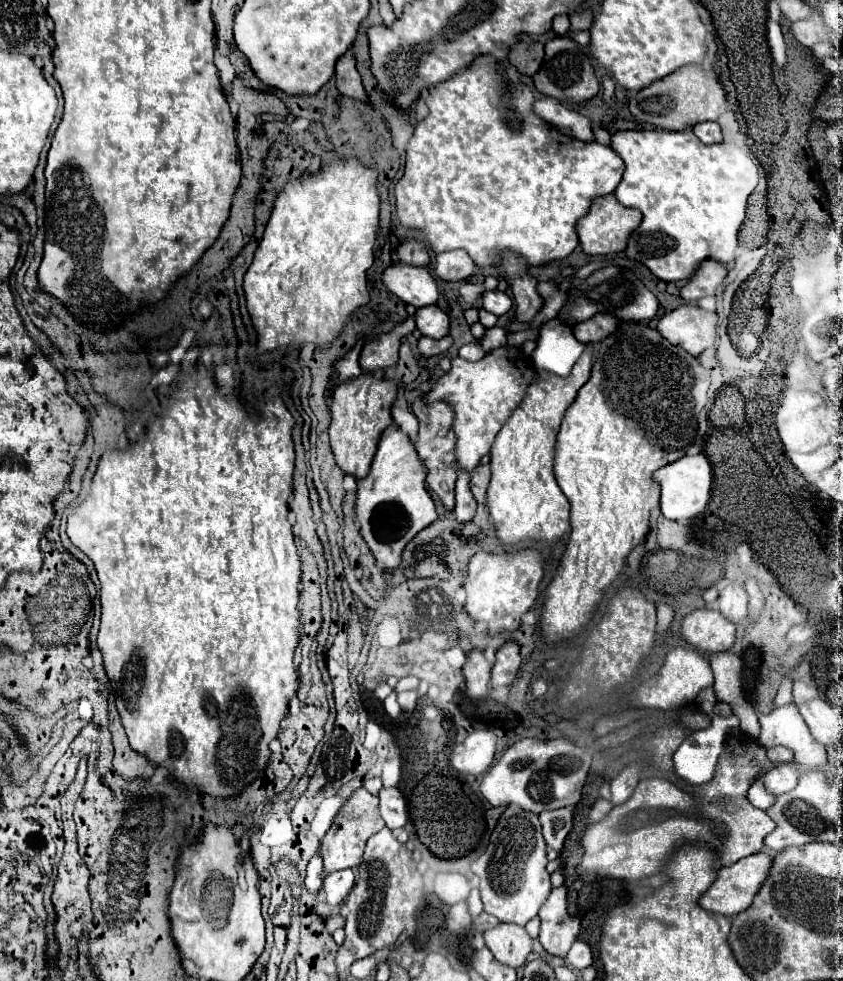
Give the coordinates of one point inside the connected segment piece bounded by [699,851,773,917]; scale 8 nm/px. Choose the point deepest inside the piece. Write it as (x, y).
(736, 885)

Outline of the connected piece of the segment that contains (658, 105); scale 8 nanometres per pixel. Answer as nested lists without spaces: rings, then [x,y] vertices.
[[[685,65],[683,69],[677,69],[675,73],[637,91],[629,101],[629,111],[639,123],[667,131],[683,131],[703,121],[717,121],[719,115],[727,111],[727,99],[713,69],[707,71],[701,65]]]

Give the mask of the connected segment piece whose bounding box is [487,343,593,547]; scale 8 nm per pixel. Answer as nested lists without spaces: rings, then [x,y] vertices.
[[[593,343],[587,345],[569,377],[559,377],[549,371],[539,371],[539,377],[527,387],[523,403],[511,415],[511,421],[503,425],[491,447],[491,483],[487,489],[487,507],[491,511],[491,523],[497,529],[499,539],[509,545],[521,545],[527,541],[555,543],[569,529],[569,501],[555,481],[555,443],[561,419],[567,407],[577,397],[577,391],[591,377]]]

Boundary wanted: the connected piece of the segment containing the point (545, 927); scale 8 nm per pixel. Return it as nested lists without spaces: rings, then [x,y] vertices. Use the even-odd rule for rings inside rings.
[[[563,885],[551,889],[547,903],[543,903],[543,907],[539,909],[539,917],[541,917],[539,941],[543,949],[551,955],[565,957],[579,937],[581,919],[567,913],[567,891]]]

